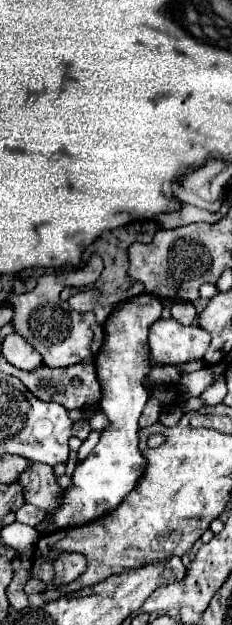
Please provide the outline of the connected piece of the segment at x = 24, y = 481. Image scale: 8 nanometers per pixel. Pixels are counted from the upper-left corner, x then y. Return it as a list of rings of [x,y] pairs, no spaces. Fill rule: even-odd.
[[[32,462],[32,468],[28,468],[28,472],[24,472],[18,482],[24,486],[24,496],[28,504],[42,508],[46,514],[56,512],[58,500],[64,490],[56,482],[52,468]]]

